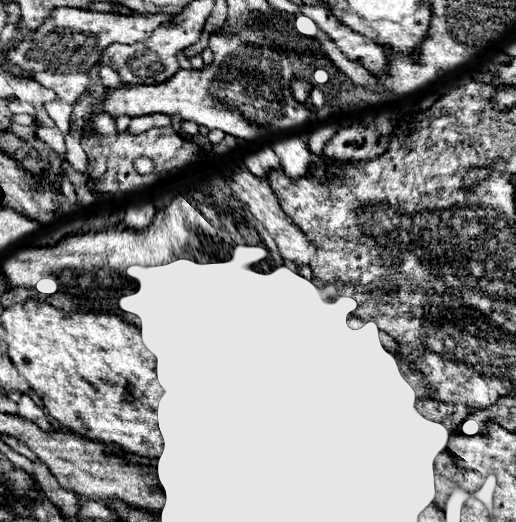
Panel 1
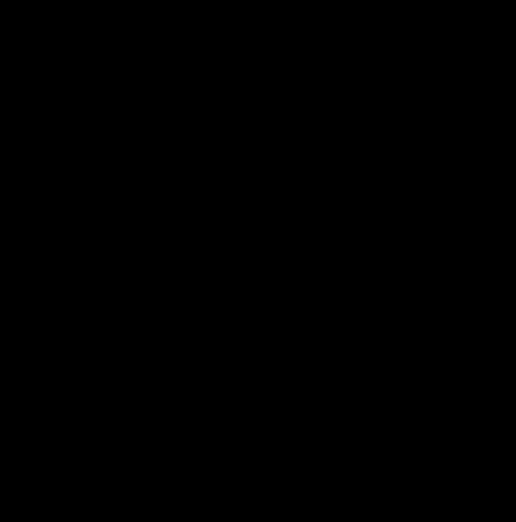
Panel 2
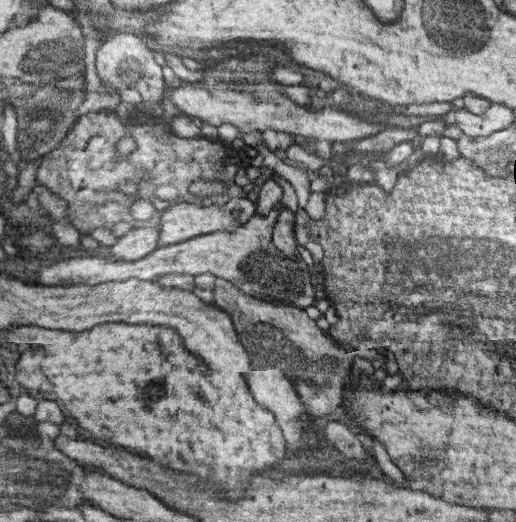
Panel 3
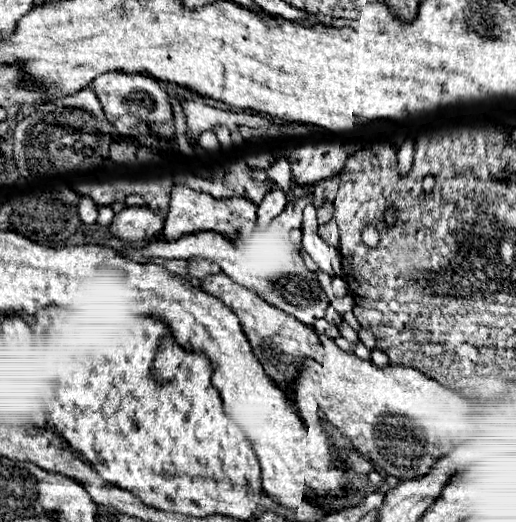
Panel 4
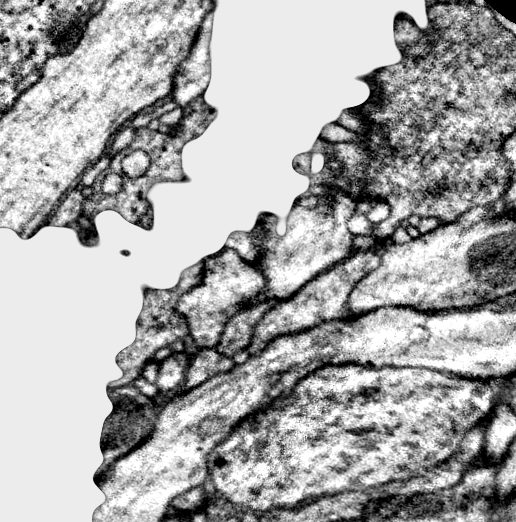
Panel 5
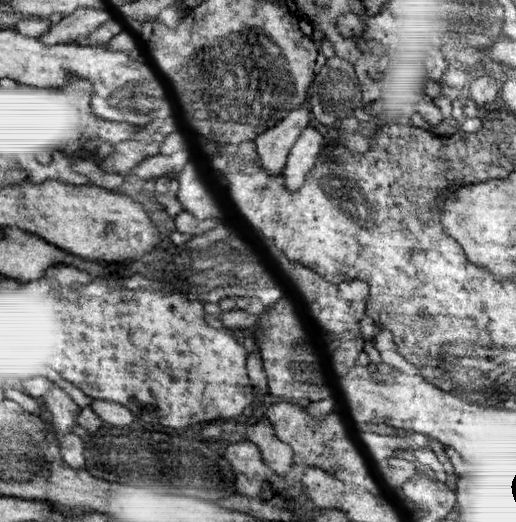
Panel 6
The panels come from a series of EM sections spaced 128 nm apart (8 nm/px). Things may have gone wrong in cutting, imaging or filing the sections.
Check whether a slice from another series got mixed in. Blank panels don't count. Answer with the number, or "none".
none

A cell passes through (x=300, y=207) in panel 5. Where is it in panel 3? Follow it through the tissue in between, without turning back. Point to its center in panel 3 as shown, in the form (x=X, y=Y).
(x=248, y=258)

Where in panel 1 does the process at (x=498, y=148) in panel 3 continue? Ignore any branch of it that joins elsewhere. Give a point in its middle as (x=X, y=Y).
(x=512, y=97)

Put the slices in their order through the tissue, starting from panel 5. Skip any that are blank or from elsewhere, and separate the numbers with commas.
5, 4, 3, 1, 6

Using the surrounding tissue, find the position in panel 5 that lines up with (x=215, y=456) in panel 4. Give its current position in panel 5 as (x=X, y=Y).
(x=406, y=392)

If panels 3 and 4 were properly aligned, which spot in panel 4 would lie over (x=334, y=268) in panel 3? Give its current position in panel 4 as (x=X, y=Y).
(x=349, y=245)

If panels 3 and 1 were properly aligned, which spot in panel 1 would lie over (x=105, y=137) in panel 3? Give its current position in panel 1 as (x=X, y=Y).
(x=113, y=129)

